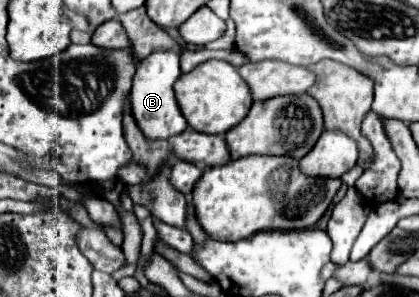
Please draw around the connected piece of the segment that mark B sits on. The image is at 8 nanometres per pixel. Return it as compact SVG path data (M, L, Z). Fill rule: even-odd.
M156 51L150 57L146 57L140 67L136 69L132 91L130 91L130 103L132 103L132 117L136 119L136 125L148 139L168 139L172 135L180 135L188 123L180 113L180 107L174 97L174 83L182 75L180 71L180 57L172 51Z

